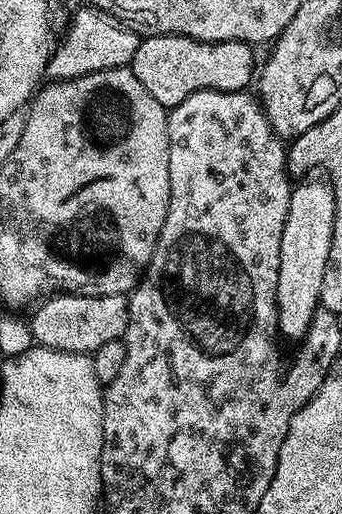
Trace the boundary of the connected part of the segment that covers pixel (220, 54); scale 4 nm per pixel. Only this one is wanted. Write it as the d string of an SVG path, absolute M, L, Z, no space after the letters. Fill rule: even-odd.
M144 37L130 68L132 74L166 107L182 103L203 89L244 91L258 69L253 46L245 41L195 41L189 37ZM253 72L253 73L252 73Z

